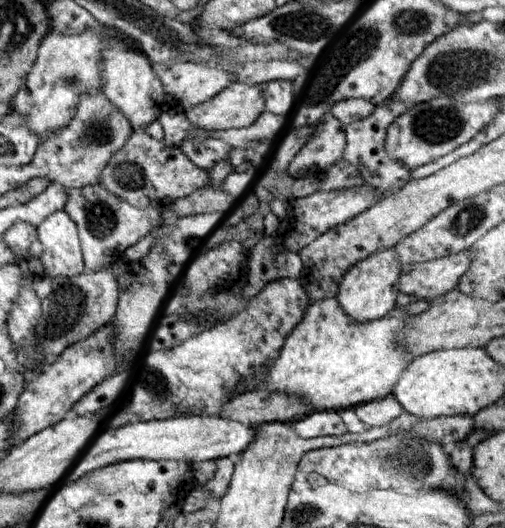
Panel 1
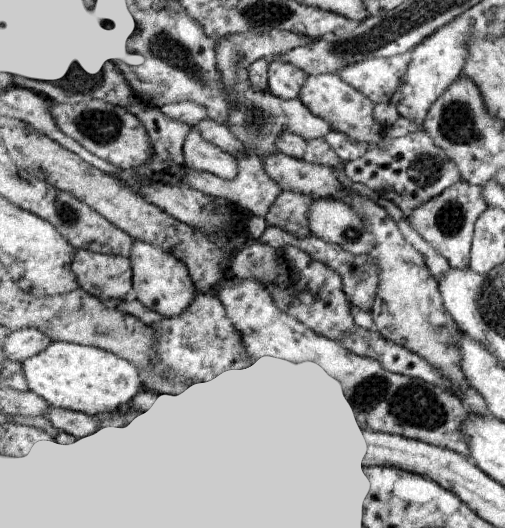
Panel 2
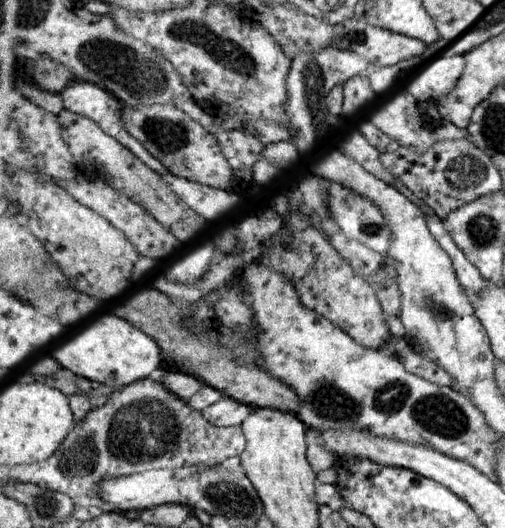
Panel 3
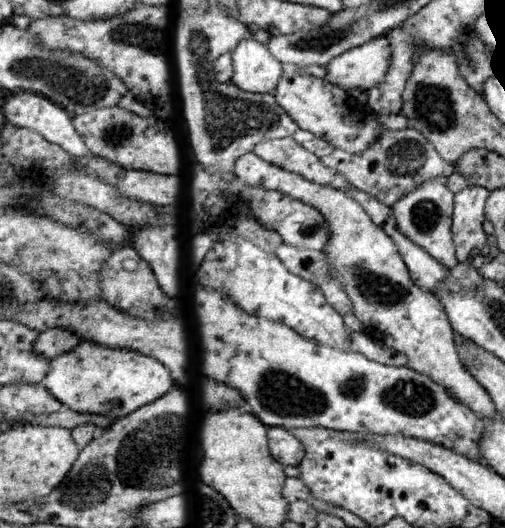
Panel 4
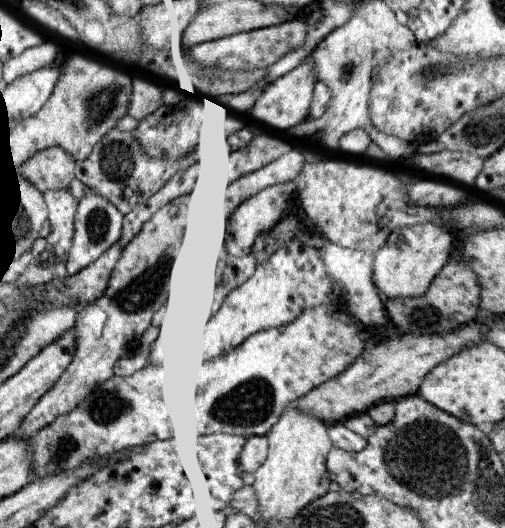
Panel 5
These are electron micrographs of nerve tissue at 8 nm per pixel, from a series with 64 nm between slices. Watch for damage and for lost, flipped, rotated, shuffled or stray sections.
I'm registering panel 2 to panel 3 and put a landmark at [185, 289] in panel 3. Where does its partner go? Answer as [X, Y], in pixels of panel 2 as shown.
[161, 311]

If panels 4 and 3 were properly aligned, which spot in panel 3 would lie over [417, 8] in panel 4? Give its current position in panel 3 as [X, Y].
[501, 30]

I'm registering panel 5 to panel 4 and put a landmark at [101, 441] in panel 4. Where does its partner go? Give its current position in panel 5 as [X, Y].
[480, 452]

